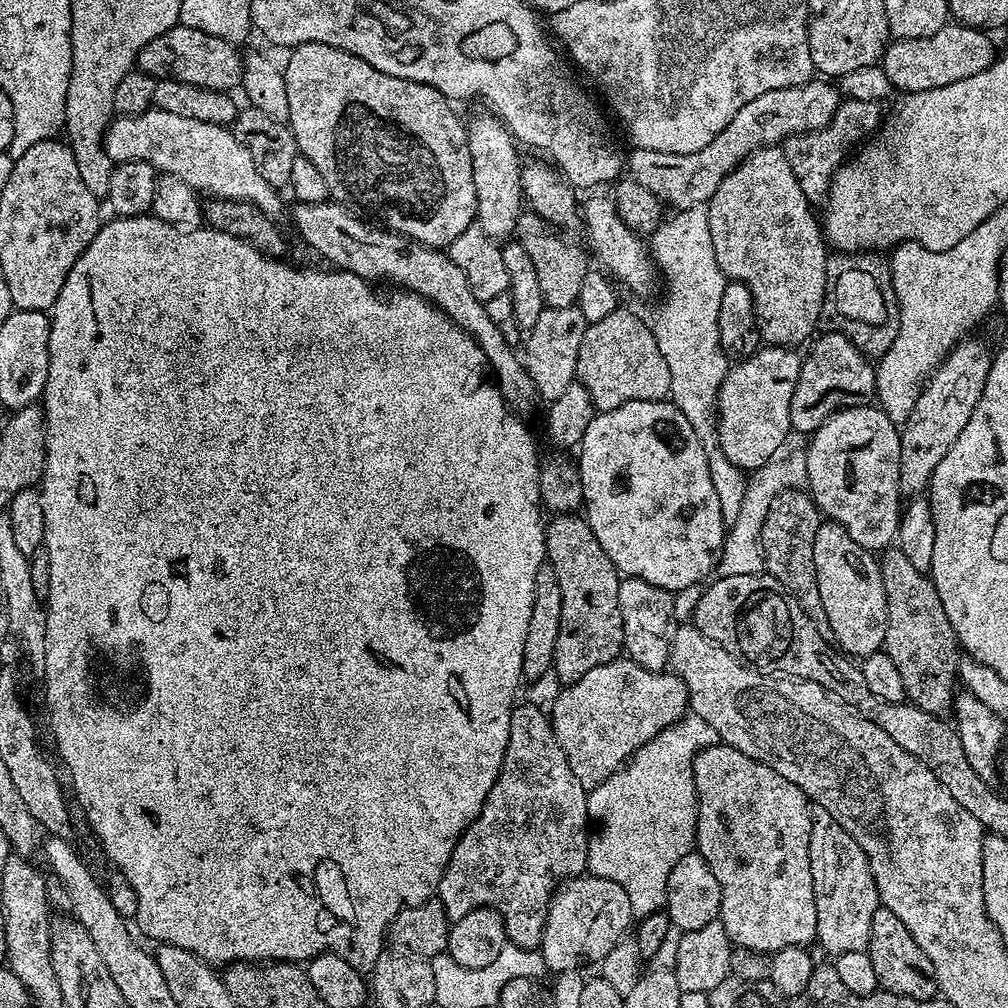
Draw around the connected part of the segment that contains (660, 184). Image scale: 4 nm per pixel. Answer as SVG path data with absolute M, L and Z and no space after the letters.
M813 78L807 84L786 86L782 90L766 90L766 94L758 94L758 98L754 98L754 102L746 102L746 106L742 106L742 110L738 110L738 114L734 114L734 118L730 118L726 130L722 130L722 134L718 134L714 138L714 142L702 146L702 150L694 150L690 154L674 154L673 152L655 152L633 147L632 153L627 153L626 156L626 172L631 180L646 186L646 190L650 190L650 194L654 194L665 206L673 204L671 207L679 210L693 208L699 204L707 205L718 190L722 178L730 175L746 157L757 152L759 148L783 145L784 141L791 136L825 128L840 109L841 103L842 93L839 87L824 78Z

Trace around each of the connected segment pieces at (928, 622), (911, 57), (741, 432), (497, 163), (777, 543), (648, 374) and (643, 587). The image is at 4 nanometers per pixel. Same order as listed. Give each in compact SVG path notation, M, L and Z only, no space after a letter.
M898 546L885 548L879 553L882 586L888 601L886 602L886 638L882 651L890 654L894 666L898 666L898 674L902 674L904 695L914 706L927 712L944 714L951 709L958 691L958 673L962 659L962 649L956 642L954 626L950 626L950 618L946 618L946 610L942 606L942 598L938 598L938 590L932 584L931 575L919 572L917 568L902 554Z
M950 22L942 26L938 34L930 34L927 38L893 39L884 49L882 67L893 89L901 93L950 86L950 82L962 82L962 78L986 70L996 59L998 48L988 36L991 35L987 31Z
M761 347L752 356L733 363L724 375L724 381L716 391L716 437L720 440L720 449L734 466L741 470L755 470L769 463L777 455L776 452L788 440L788 432L793 431L790 422L790 398L794 398L794 386L798 386L801 353L795 347L778 348Z
M484 111L478 113L472 121L469 119L466 124L474 170L476 220L480 229L491 240L504 242L515 233L516 220L520 217L522 205L525 203L522 159L520 160L519 152L521 149L518 147L516 137L509 132L503 120L491 111Z
M786 488L774 498L774 502L770 502L760 535L760 551L764 553L763 571L786 586L818 634L831 637L830 622L822 607L822 594L818 594L818 574L814 570L814 534L818 534L821 523L822 513L811 495L804 488Z
M617 306L600 321L589 324L582 334L582 346L578 346L576 380L583 384L590 394L590 402L596 412L609 412L618 410L618 406L626 406L626 402L665 399L670 393L670 366L666 366L666 358L662 358L662 350L658 350L658 342L654 338L649 321L635 316L624 306Z
M624 578L620 581L618 602L622 614L623 651L627 659L641 664L651 672L665 671L672 659L672 635L678 627L675 616L676 604L672 600L675 600L673 593L645 580Z

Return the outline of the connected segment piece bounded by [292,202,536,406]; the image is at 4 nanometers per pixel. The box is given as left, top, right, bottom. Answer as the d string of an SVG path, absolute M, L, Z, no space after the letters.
M297 203L295 207L292 220L296 223L297 230L318 255L329 260L329 265L335 266L341 272L358 274L369 282L389 280L396 284L392 286L397 289L423 296L441 312L445 312L462 331L472 336L498 381L500 395L509 405L528 404L534 400L536 387L524 368L523 359L518 355L517 349L508 344L506 338L502 338L500 331L494 327L494 321L486 314L484 301L474 298L474 293L470 291L470 282L466 282L466 274L462 274L462 270L454 266L447 251L427 248L425 244L408 240L383 226L373 226L344 204Z

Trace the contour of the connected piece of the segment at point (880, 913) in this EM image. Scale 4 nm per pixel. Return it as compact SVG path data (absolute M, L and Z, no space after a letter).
M881 906L874 910L874 922L870 922L870 942L866 951L883 991L919 1000L931 1000L937 995L934 962L926 958L922 946L914 942L910 930L906 930L906 925L889 908Z

